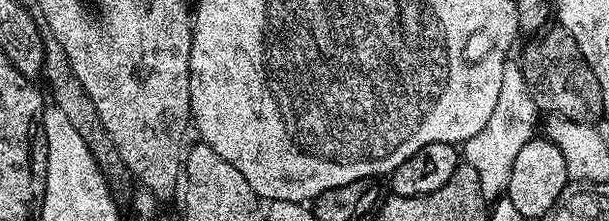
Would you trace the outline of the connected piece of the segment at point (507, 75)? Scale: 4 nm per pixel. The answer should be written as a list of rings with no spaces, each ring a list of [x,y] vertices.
[[[513,57],[505,61],[501,71],[501,86],[497,106],[489,117],[489,122],[478,134],[464,142],[461,153],[466,164],[476,168],[481,180],[481,191],[488,201],[498,200],[506,192],[509,174],[513,169],[518,152],[536,136],[537,119],[540,112],[524,79],[520,62]]]

